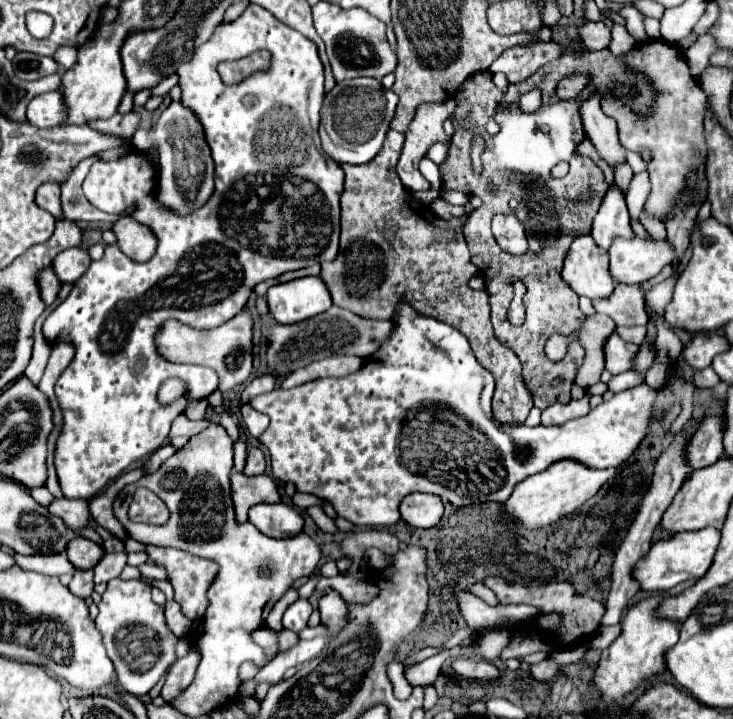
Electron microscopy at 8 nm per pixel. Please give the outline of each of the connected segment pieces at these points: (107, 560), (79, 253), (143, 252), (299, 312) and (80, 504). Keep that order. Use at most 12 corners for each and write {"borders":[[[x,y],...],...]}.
{"borders":[[[105,553],[95,583],[107,583],[127,565],[127,553]],[[85,249],[59,253],[51,269],[61,283],[75,283],[89,267]],[[131,217],[113,223],[125,255],[147,261],[155,253],[155,235]],[[321,277],[275,285],[271,315],[293,325],[327,311],[331,295]],[[55,497],[49,511],[69,529],[85,527],[89,507],[85,499]]]}

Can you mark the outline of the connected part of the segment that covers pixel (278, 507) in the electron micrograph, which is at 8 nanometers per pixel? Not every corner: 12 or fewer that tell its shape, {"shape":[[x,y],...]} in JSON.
{"shape":[[285,503],[251,507],[249,521],[267,537],[303,531],[303,517]]}

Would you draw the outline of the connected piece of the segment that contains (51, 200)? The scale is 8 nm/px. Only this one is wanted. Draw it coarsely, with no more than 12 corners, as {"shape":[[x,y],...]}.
{"shape":[[44,183],[37,189],[37,204],[56,220],[64,219],[60,186]]}

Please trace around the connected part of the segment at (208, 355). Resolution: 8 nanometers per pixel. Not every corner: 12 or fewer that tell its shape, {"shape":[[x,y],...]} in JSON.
{"shape":[[167,319],[155,337],[171,363],[217,371],[221,389],[253,371],[253,331],[198,331]]}

